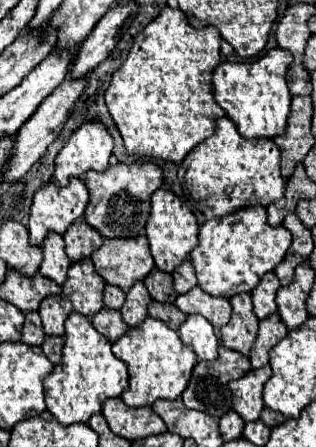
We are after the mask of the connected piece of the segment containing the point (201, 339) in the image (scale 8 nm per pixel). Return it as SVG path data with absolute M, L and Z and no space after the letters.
M187 316L187 320L181 324L181 330L177 330L179 338L193 348L193 352L199 356L199 360L215 360L217 358L217 336L213 332L213 326L209 326L209 320L201 316Z

